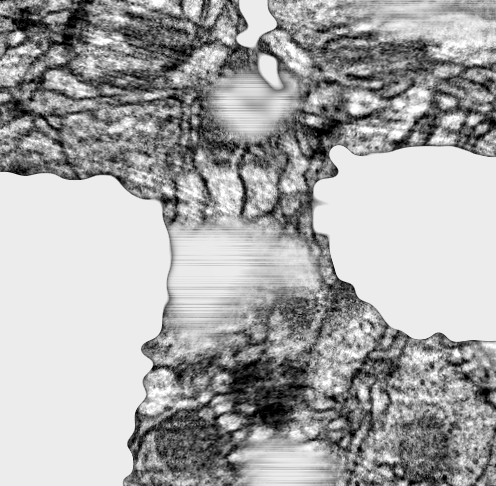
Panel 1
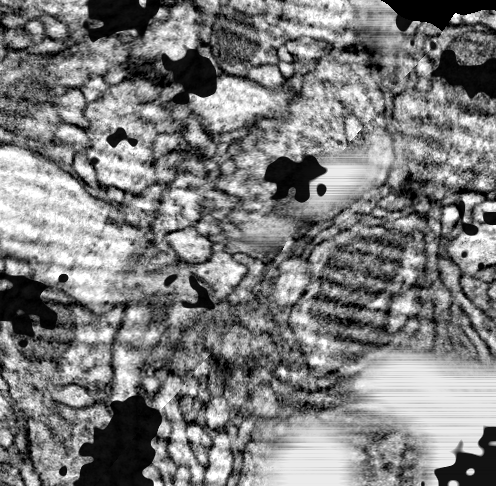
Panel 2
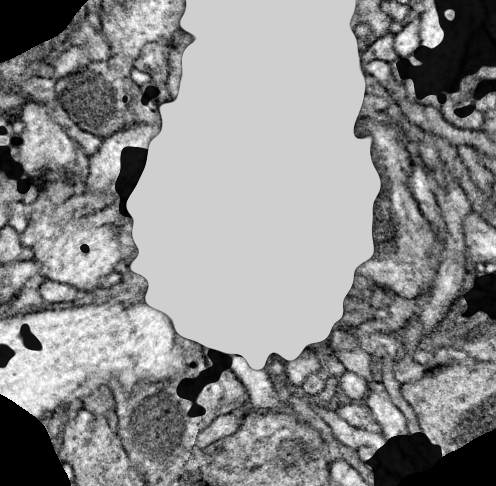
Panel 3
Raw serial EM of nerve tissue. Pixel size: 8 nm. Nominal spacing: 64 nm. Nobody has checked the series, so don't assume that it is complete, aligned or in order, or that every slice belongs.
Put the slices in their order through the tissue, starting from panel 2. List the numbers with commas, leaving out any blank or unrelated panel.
2, 3, 1

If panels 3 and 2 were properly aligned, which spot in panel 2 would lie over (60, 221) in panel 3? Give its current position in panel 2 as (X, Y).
(122, 118)

